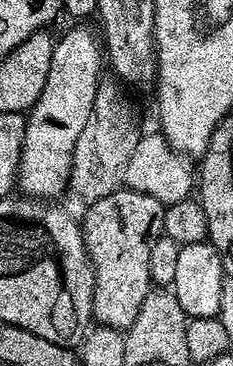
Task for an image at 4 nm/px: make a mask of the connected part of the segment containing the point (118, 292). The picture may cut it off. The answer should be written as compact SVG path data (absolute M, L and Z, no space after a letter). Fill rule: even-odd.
M117 190L100 198L80 220L82 237L86 252L90 256L90 265L94 268L94 309L92 316L99 325L106 325L117 330L125 330L136 322L144 298L152 290L150 284L150 259L154 256L154 243L162 240L164 233L165 207L159 200L146 192Z

